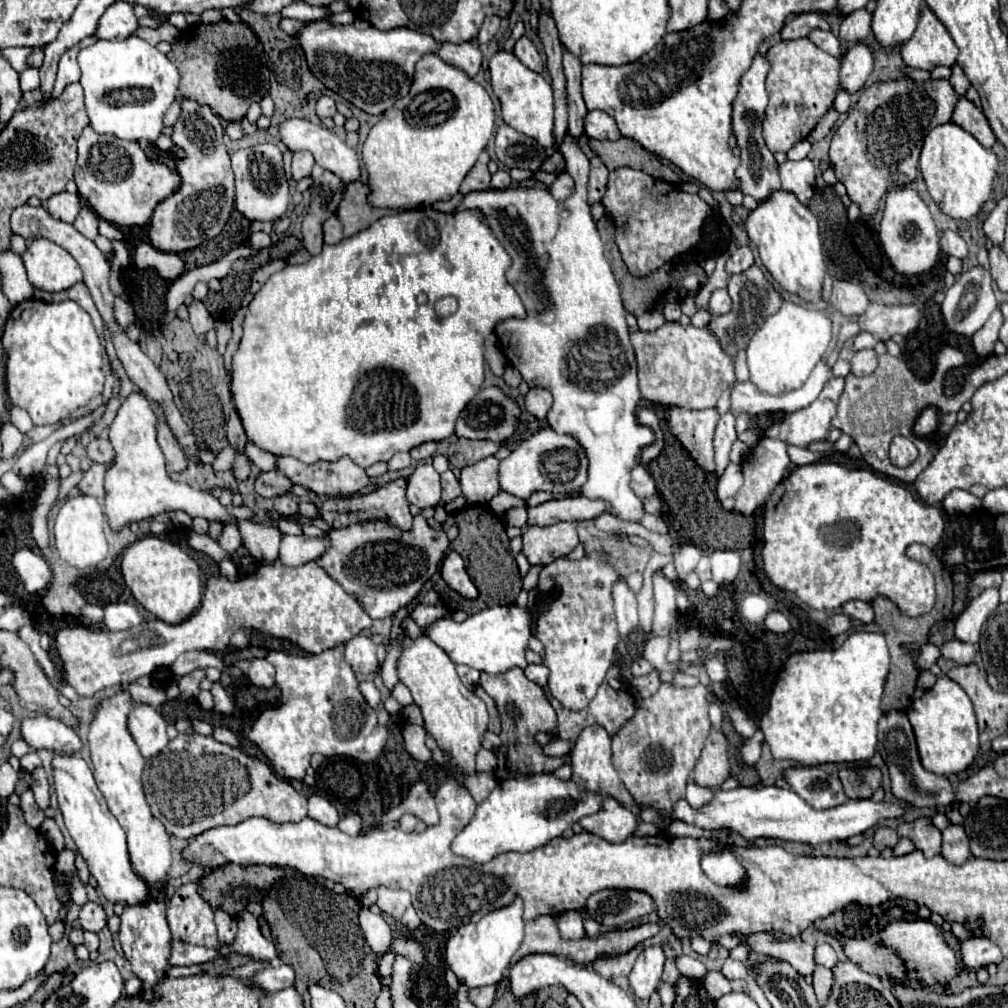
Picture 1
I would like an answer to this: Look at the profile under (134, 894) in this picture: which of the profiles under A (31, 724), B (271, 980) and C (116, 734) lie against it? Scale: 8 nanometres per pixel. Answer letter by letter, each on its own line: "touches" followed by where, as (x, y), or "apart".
A: touches (66, 753)
B: apart
C: touches (120, 825)

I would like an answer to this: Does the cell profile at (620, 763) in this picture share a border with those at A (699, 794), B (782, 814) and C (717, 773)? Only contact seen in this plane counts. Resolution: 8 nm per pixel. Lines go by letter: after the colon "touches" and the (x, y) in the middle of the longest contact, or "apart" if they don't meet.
A: touches (685, 788)
B: touches (672, 802)
C: touches (700, 754)

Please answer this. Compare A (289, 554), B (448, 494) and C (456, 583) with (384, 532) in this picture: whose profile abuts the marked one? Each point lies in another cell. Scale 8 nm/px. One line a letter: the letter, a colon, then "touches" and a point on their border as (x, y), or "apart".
A: touches (327, 549)
B: apart
C: touches (442, 560)

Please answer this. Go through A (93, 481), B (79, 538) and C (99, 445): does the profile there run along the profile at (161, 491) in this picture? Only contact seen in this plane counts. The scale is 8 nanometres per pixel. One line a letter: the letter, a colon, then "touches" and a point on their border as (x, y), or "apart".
A: touches (103, 483)
B: touches (104, 514)
C: touches (113, 450)

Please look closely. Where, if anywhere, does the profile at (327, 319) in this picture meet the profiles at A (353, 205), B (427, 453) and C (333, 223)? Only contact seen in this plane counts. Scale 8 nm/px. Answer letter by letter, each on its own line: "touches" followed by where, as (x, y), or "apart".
A: touches (376, 220)
B: touches (424, 442)
C: touches (334, 244)

